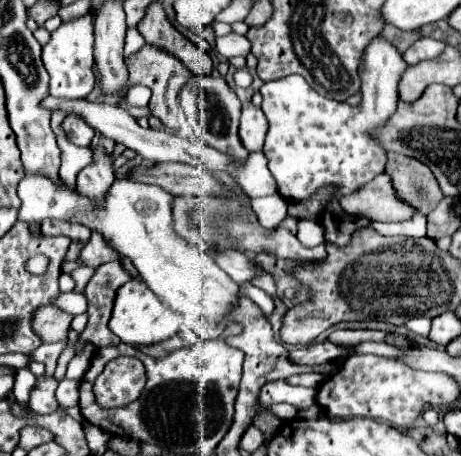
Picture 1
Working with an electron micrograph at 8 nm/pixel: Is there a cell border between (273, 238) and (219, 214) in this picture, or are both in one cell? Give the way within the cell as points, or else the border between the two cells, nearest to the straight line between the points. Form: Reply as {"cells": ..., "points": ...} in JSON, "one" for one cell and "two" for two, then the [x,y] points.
{"cells":"one","points":[[245,227]]}

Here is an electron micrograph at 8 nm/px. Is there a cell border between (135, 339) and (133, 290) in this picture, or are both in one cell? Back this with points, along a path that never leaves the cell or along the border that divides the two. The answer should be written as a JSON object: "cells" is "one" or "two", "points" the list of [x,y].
{"cells":"one","points":[[139,315]]}

